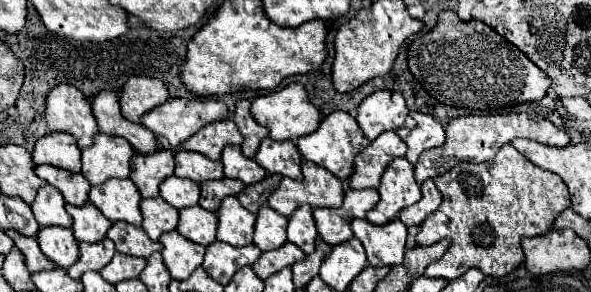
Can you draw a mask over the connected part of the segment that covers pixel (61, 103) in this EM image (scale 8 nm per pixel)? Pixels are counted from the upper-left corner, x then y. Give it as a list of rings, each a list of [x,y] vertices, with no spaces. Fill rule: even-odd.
[[[60,83],[60,87],[48,93],[44,117],[50,131],[66,131],[74,135],[80,149],[92,145],[92,137],[98,133],[90,103],[76,87],[66,83]]]

